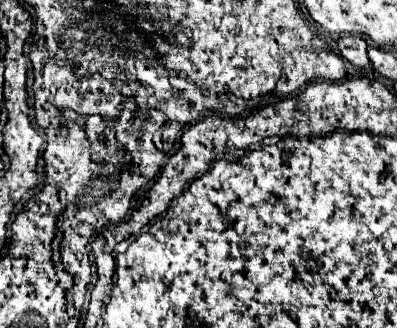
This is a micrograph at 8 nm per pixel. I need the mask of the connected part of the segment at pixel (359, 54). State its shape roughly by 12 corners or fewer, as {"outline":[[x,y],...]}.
{"outline":[[345,36],[339,40],[341,56],[359,68],[371,66],[367,42]]}

